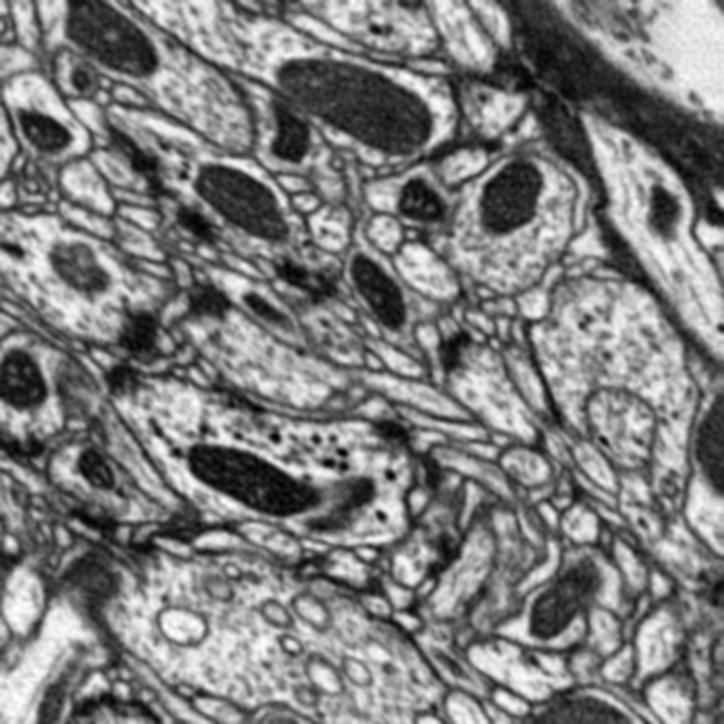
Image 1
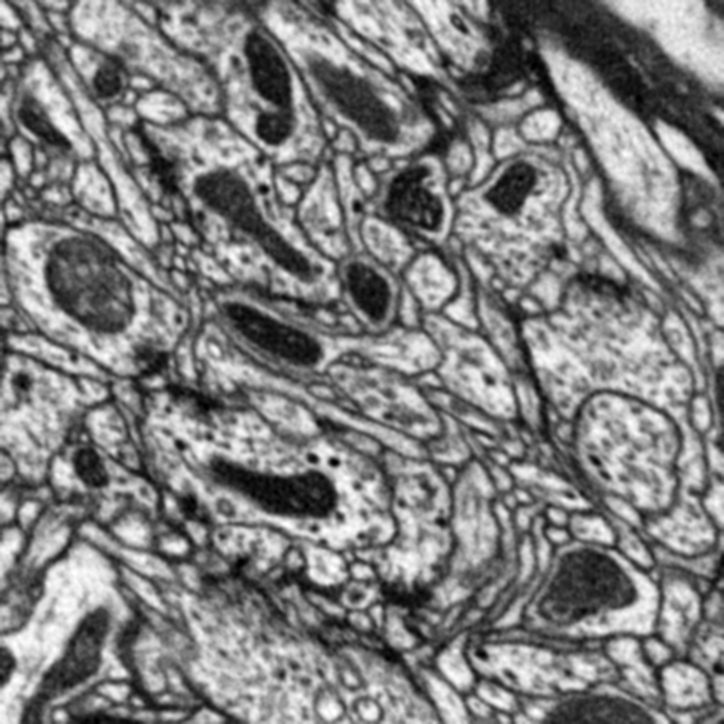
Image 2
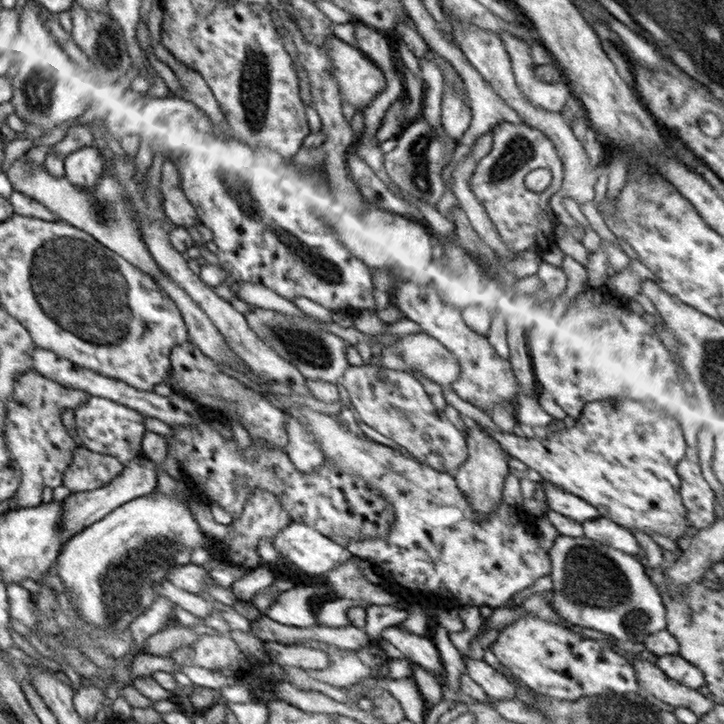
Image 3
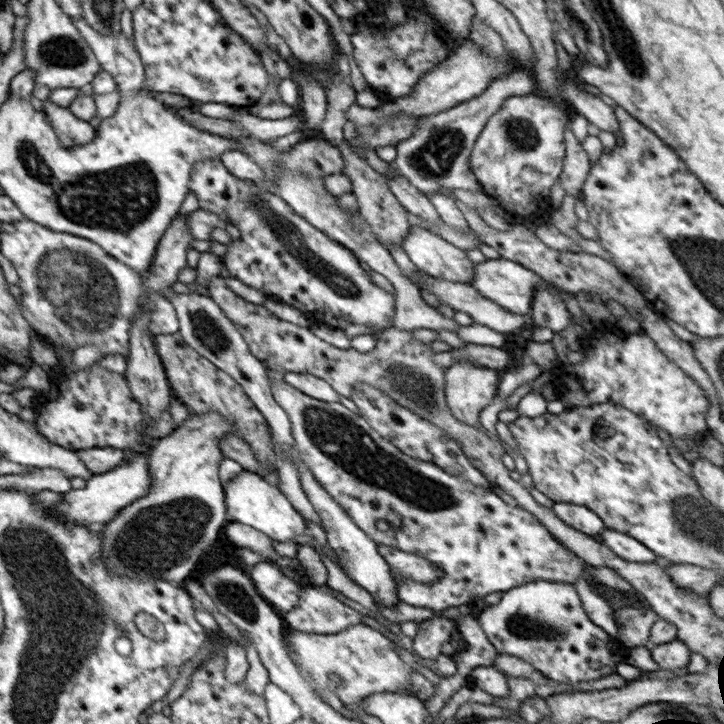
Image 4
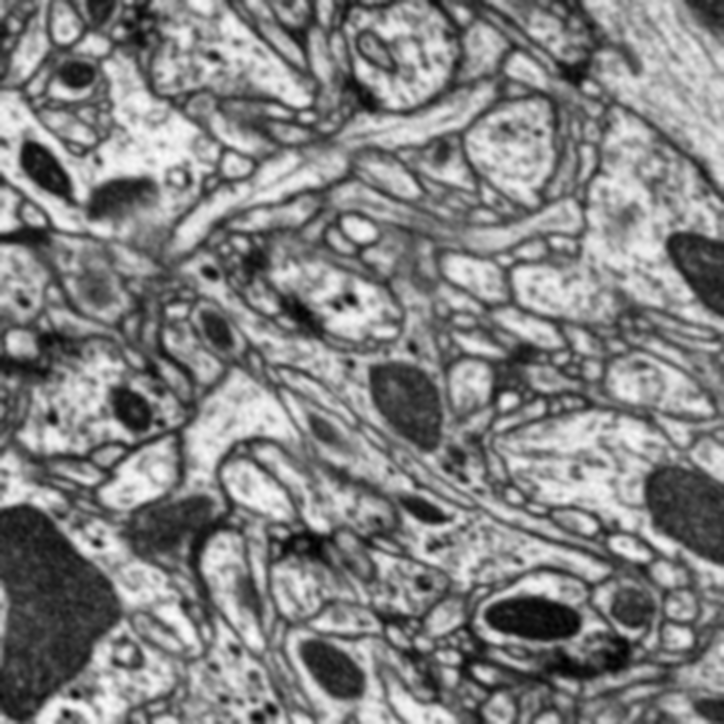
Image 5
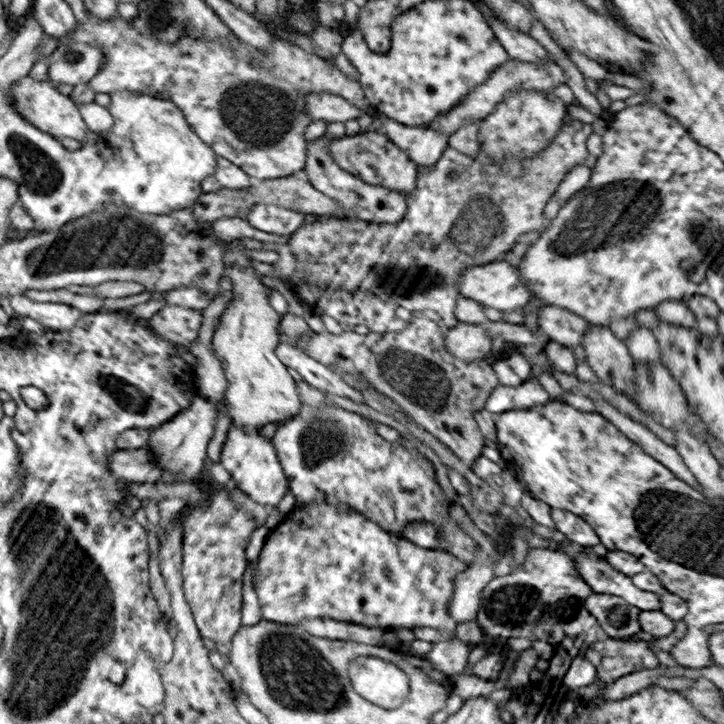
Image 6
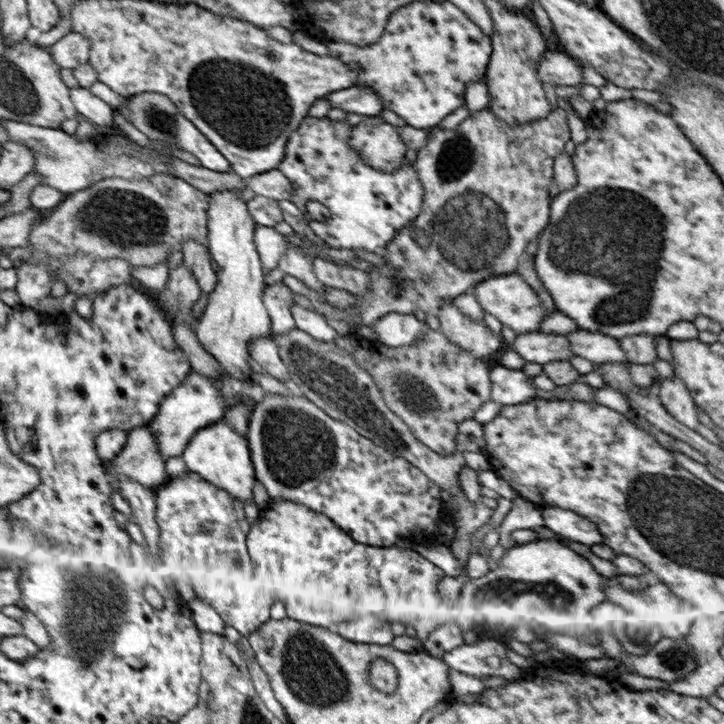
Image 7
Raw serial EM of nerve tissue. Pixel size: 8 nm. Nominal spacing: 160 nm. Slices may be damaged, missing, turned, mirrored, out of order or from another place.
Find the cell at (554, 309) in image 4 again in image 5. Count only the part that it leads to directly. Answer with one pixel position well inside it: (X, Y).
(582, 343)

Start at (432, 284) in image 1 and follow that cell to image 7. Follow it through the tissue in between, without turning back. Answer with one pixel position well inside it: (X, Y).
(661, 241)

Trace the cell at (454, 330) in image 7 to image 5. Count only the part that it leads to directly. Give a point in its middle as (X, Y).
(472, 385)

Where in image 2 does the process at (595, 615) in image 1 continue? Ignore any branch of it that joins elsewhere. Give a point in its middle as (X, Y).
(626, 650)

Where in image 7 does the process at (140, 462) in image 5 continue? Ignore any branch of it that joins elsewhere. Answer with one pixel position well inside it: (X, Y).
(198, 403)

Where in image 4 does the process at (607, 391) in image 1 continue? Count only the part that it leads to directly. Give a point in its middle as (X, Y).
(602, 457)

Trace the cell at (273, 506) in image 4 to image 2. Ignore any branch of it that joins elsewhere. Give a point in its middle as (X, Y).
(323, 568)

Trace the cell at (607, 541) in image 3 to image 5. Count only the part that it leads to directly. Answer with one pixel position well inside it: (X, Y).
(622, 545)

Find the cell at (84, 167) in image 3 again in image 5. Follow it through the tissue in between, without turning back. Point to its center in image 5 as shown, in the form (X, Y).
(67, 125)

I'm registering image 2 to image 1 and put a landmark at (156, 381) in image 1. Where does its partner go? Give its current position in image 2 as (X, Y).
(148, 389)

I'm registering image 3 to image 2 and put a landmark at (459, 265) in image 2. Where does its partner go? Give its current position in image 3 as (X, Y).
(456, 268)

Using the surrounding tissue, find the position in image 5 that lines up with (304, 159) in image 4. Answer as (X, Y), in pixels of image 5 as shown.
(305, 156)

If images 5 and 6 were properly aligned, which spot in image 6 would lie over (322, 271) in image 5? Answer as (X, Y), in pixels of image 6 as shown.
(319, 265)

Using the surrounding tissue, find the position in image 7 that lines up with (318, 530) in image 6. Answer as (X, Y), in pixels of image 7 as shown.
(303, 541)

